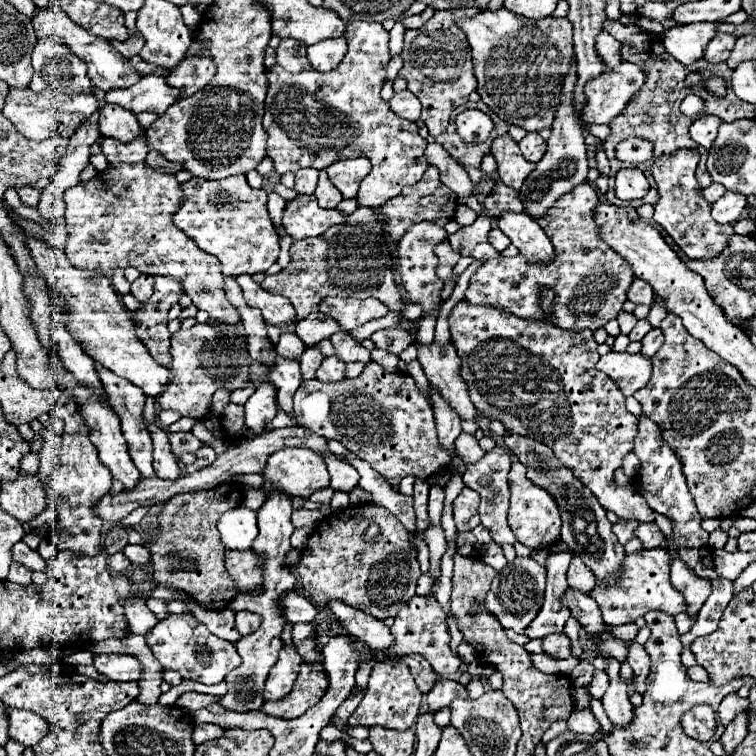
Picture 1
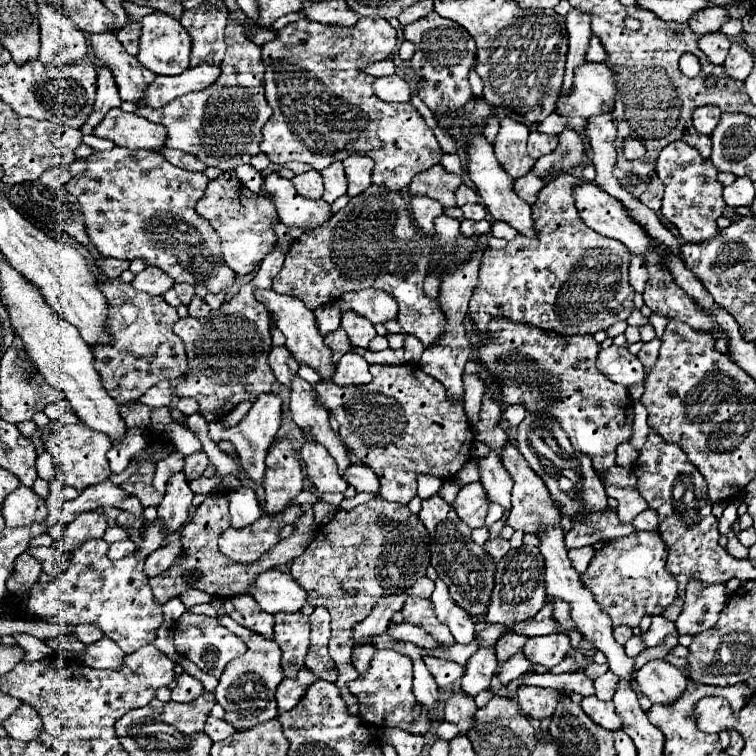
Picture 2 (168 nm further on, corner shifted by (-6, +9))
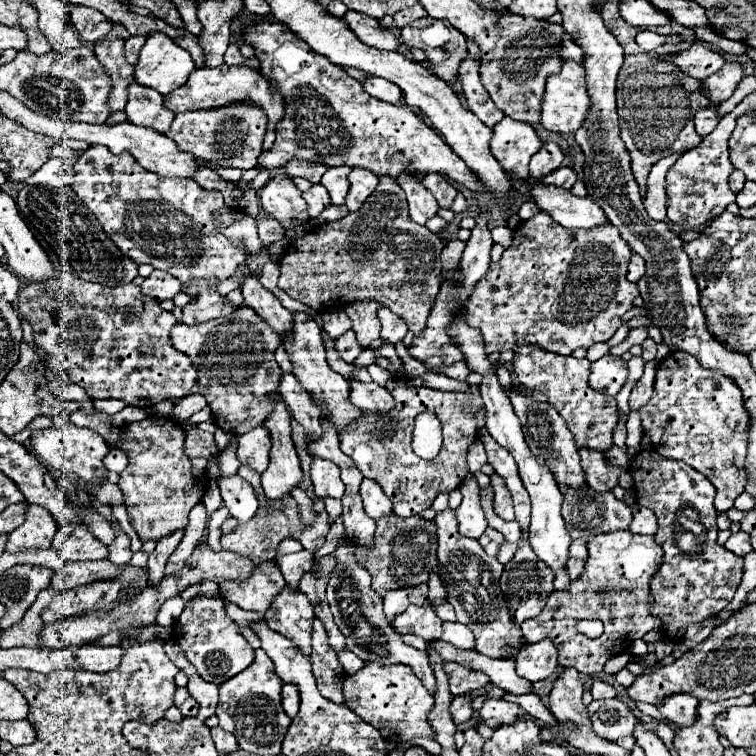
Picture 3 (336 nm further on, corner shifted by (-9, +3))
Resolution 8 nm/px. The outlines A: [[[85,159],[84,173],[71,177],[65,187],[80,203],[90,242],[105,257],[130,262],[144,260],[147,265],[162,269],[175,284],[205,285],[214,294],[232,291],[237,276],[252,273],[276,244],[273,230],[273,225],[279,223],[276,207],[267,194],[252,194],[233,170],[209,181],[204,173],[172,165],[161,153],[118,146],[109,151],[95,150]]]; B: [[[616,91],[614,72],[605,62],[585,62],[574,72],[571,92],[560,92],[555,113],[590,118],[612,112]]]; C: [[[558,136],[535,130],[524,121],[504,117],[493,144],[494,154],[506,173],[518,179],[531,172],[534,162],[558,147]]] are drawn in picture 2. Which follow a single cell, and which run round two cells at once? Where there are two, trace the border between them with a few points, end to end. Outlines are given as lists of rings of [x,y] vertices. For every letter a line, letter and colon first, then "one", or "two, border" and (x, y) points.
A: two, border (209, 181), (195, 210), (217, 233), (223, 262), (236, 276)
B: one
C: two, border (532, 128), (526, 140), (526, 150), (527, 154), (534, 161)

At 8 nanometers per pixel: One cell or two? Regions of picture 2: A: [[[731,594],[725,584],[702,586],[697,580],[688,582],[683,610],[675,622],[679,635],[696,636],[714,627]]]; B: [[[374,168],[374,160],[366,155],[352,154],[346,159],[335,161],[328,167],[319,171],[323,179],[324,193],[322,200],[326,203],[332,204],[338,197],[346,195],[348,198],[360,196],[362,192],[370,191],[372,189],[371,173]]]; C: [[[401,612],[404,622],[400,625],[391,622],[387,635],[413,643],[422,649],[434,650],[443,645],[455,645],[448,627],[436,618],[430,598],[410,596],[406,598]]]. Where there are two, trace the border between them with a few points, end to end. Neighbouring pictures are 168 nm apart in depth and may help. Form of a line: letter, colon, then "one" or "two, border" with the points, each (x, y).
A: one
B: two, border (343, 162), (342, 168), (346, 177), (345, 194)
C: two, border (404, 622), (420, 626), (443, 644)

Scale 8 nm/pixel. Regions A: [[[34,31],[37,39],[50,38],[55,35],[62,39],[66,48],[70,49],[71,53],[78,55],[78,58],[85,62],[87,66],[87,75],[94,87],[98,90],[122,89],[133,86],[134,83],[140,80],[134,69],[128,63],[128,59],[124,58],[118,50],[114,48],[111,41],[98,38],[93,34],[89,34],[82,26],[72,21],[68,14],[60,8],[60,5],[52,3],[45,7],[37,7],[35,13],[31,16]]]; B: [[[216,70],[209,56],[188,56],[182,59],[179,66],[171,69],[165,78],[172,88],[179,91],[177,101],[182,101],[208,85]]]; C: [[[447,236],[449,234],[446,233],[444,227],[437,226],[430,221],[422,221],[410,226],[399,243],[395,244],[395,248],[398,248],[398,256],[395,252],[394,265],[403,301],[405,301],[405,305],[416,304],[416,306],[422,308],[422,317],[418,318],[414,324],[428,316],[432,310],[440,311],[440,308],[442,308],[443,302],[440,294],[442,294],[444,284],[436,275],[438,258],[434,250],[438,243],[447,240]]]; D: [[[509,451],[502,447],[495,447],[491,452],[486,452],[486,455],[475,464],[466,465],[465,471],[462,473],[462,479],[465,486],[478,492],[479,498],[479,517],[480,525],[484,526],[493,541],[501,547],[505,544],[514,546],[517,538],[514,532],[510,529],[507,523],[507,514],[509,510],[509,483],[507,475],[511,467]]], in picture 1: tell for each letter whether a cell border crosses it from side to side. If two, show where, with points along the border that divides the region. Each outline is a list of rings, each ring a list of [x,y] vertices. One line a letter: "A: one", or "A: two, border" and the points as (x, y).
A: one
B: one
C: one
D: one

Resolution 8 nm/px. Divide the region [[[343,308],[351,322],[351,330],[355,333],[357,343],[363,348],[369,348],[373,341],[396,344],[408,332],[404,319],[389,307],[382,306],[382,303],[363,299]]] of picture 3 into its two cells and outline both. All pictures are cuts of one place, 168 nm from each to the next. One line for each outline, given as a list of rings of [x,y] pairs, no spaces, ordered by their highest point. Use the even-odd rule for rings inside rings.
[[[363,299],[343,307],[351,322],[351,330],[355,333],[357,343],[363,348],[369,348],[373,341],[381,341],[382,325],[376,312],[381,306],[382,303]]]
[[[387,306],[377,308],[377,318],[382,325],[380,334],[381,341],[396,344],[402,341],[405,334],[408,332],[408,327],[404,323],[404,319],[393,313]]]

